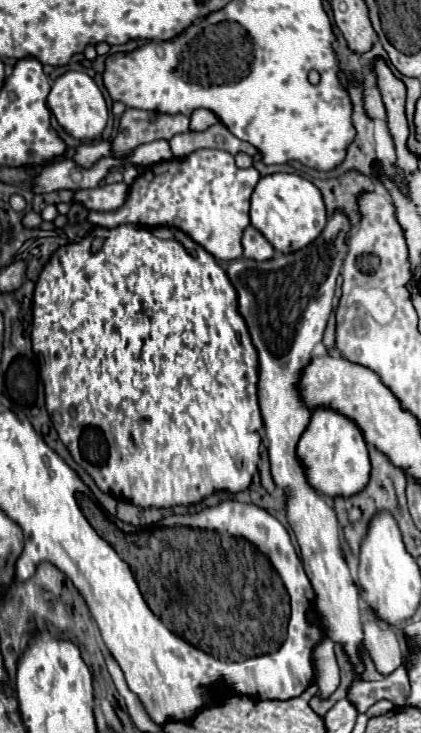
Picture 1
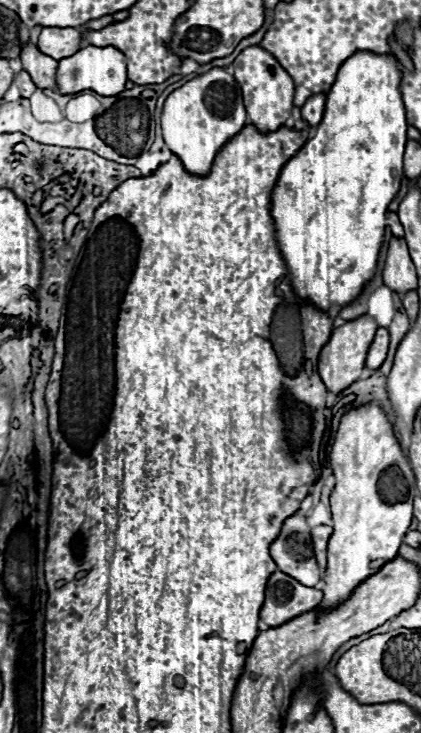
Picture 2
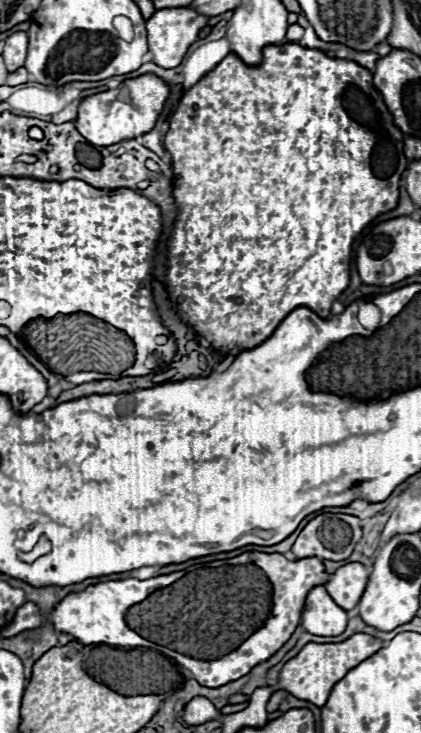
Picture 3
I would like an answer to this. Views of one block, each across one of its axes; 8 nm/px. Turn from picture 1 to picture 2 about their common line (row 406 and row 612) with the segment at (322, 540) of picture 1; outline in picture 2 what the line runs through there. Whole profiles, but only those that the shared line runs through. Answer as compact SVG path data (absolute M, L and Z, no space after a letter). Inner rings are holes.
M276 570L266 586L266 600L260 610L260 620L264 620L270 628L276 628L314 610L320 600L320 590L302 586L292 576Z

